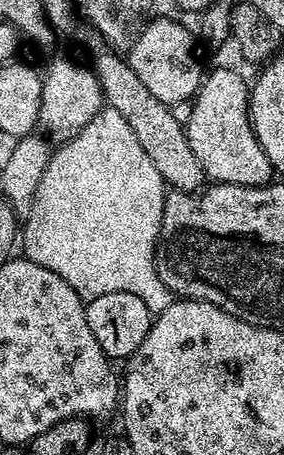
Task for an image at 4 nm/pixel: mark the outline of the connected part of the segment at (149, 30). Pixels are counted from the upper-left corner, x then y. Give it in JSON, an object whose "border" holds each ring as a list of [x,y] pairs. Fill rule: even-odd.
{"border":[[[159,17],[151,21],[139,33],[139,38],[131,45],[131,50],[125,53],[128,67],[145,83],[145,88],[161,103],[172,105],[178,101],[191,101],[199,92],[200,84],[205,76],[204,70],[199,70],[199,61],[191,54],[196,38],[179,21],[171,17]]]}

